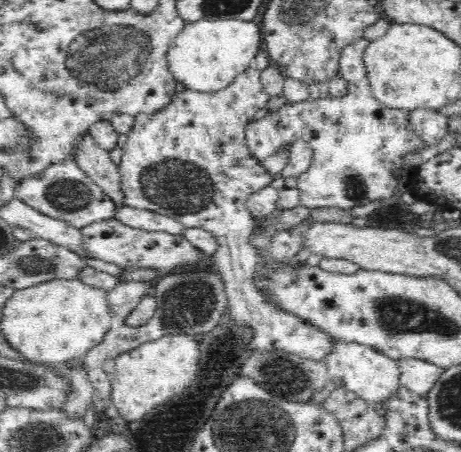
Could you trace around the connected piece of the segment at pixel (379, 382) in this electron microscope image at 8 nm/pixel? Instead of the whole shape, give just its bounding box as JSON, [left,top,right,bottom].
[324,340,400,407]

